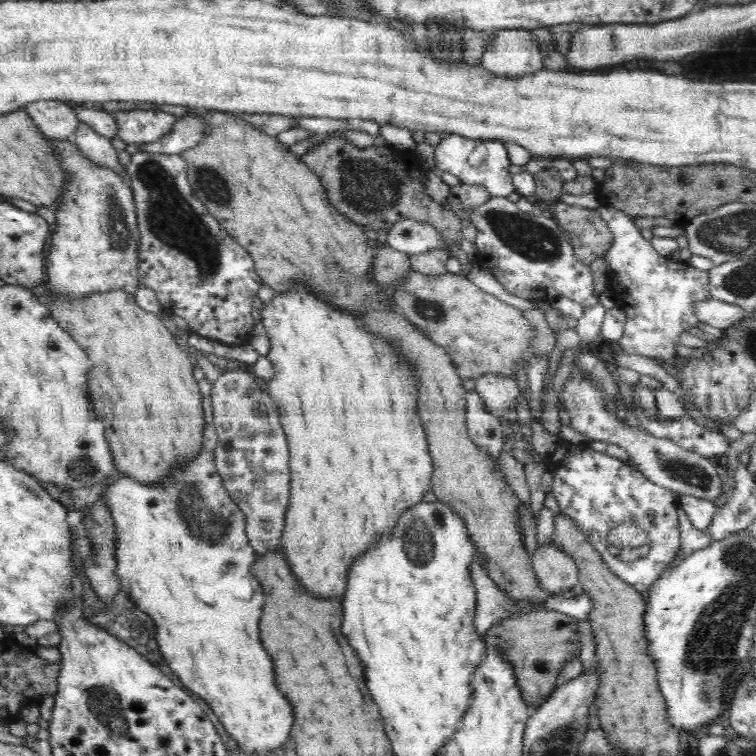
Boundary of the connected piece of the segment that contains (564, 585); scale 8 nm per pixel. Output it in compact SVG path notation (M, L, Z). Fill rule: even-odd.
M553 543L538 545L531 556L537 586L548 594L560 594L579 581L579 570L570 555L557 550Z

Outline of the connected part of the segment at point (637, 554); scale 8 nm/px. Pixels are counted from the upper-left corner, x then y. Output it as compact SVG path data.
M561 439L556 452L552 453L552 460L559 461L557 466L554 466L553 471L553 490L552 493L556 497L560 512L566 513L575 520L583 535L587 537L587 541L599 552L601 557L608 565L608 568L625 583L632 585L636 590L642 592L650 588L656 579L666 574L672 569L671 564L678 552L680 552L680 527L678 524L678 496L674 491L668 490L655 482L651 482L640 471L634 470L626 461L619 460L606 453L606 451L598 452L585 444L574 444L567 439Z

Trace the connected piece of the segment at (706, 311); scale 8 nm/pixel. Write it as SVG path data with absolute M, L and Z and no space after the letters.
M710 298L696 306L696 315L710 326L726 330L745 319L745 310L738 305Z

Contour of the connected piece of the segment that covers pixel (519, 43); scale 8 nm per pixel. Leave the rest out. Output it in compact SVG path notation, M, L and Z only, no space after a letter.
M500 29L487 43L480 63L496 75L520 77L543 68L542 49L531 29Z

